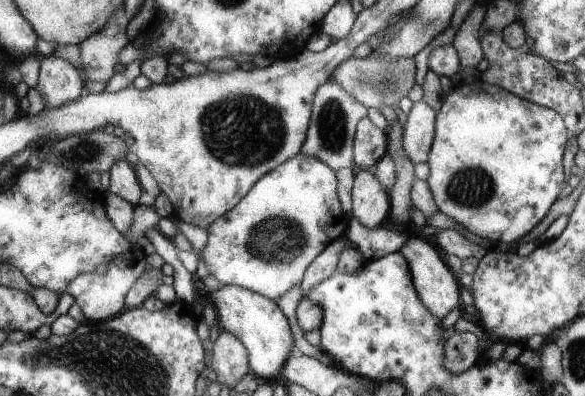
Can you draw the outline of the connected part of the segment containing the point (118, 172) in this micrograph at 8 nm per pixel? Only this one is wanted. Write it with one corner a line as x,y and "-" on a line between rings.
123,158
123,160
117,160
108,171
110,184
106,190
110,190
132,205
137,204
144,190
140,185
134,165

